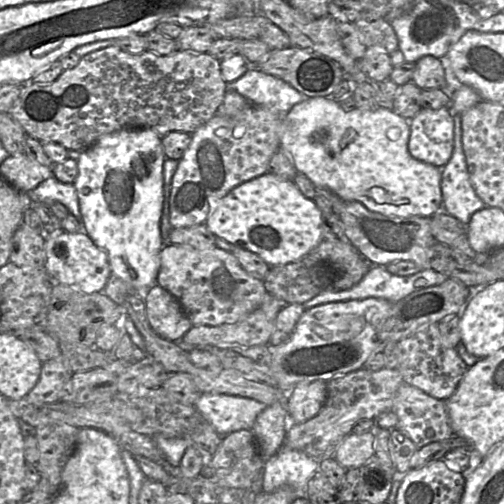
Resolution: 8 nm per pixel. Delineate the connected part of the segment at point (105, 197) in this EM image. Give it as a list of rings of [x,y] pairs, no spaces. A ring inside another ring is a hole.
[[[126,128],[104,135],[76,159],[78,174],[73,183],[86,233],[107,254],[112,275],[126,282],[143,300],[149,289],[157,284],[160,252],[164,246],[160,220],[164,199],[163,165],[166,157],[161,139],[161,136],[149,128]]]

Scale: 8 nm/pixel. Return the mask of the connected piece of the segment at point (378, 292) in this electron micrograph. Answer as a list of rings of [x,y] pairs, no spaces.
[[[372,265],[359,283],[342,290],[326,288],[304,302],[303,307],[306,310],[324,303],[370,297],[395,303],[416,290],[440,285],[447,278],[431,267],[413,275],[399,276],[388,272],[383,265]]]

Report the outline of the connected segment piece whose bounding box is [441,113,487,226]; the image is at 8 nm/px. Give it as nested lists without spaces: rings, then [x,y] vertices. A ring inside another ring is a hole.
[[[454,113],[454,147],[451,158],[442,168],[442,209],[465,226],[472,215],[487,205],[476,194],[471,183],[461,134],[461,114]]]

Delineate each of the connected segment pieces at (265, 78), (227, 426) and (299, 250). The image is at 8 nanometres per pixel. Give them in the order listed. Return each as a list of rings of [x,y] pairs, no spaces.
[[[255,66],[237,80],[226,83],[227,90],[238,92],[251,104],[280,114],[286,114],[294,105],[309,98],[282,79],[264,73]]]
[[[219,393],[201,394],[194,406],[200,417],[221,436],[251,430],[259,414],[267,407],[253,398]]]
[[[270,172],[237,185],[218,200],[205,225],[215,236],[258,254],[269,266],[299,261],[323,239],[322,213],[315,201],[305,197],[293,180],[284,179]]]

